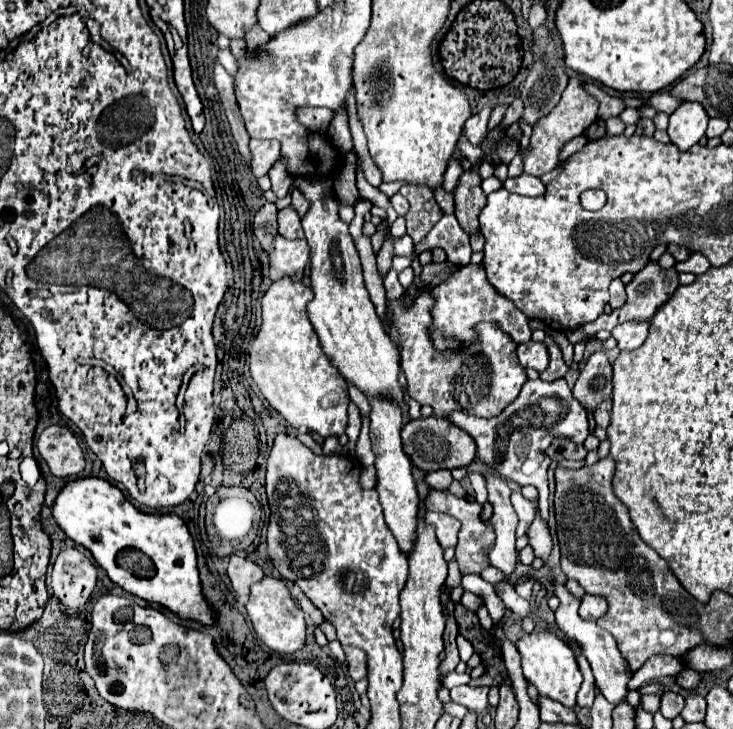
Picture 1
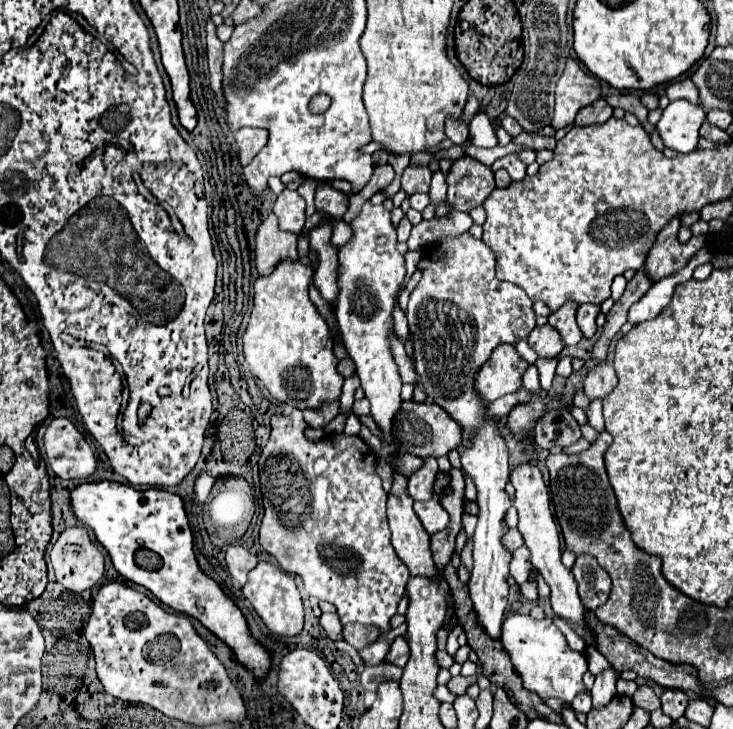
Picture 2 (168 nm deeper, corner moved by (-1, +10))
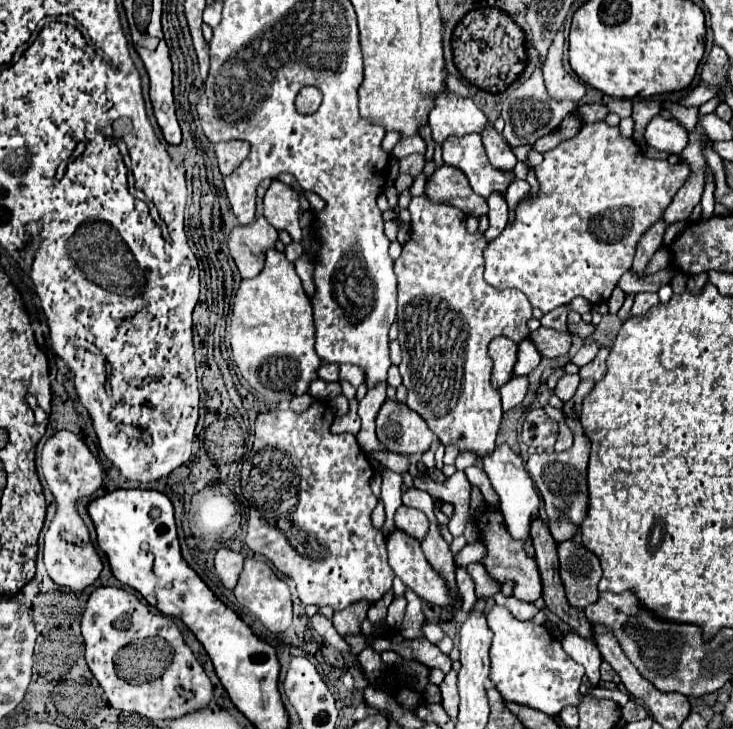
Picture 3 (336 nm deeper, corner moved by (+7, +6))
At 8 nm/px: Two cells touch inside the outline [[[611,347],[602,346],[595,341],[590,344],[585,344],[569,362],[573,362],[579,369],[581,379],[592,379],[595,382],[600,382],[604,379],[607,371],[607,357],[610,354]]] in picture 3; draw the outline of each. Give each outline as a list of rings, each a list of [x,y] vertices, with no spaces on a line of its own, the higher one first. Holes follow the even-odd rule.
[[[595,341],[590,344],[585,344],[585,346],[574,354],[569,362],[573,362],[576,366],[582,368],[582,366],[590,363],[596,357],[601,347],[602,345]]]
[[[607,345],[602,346],[591,362],[579,369],[580,378],[592,379],[594,383],[604,379],[604,375],[606,375],[607,371],[607,357],[610,351],[611,347]]]

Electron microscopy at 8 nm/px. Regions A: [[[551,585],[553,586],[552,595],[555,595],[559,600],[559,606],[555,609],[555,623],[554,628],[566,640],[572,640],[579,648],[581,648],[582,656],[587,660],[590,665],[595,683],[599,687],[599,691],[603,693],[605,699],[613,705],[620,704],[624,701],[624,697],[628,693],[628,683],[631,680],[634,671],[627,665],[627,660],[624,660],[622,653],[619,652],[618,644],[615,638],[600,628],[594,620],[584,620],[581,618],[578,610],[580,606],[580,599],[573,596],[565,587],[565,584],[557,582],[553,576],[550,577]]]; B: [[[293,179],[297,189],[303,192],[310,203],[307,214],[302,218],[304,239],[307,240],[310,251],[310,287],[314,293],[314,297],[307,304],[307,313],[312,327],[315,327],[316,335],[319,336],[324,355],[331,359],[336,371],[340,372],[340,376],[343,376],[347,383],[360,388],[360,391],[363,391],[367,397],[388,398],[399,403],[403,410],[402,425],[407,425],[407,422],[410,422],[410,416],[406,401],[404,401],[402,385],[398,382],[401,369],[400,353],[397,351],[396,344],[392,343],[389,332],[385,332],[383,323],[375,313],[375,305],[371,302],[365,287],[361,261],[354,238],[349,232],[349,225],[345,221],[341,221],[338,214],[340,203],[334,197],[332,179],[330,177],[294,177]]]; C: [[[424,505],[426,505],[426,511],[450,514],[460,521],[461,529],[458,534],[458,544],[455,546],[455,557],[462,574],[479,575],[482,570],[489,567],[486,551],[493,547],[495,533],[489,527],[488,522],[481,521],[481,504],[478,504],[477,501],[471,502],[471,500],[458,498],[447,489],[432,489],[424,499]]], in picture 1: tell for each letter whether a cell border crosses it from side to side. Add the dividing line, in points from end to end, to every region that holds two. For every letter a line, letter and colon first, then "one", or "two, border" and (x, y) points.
A: one
B: one
C: one

